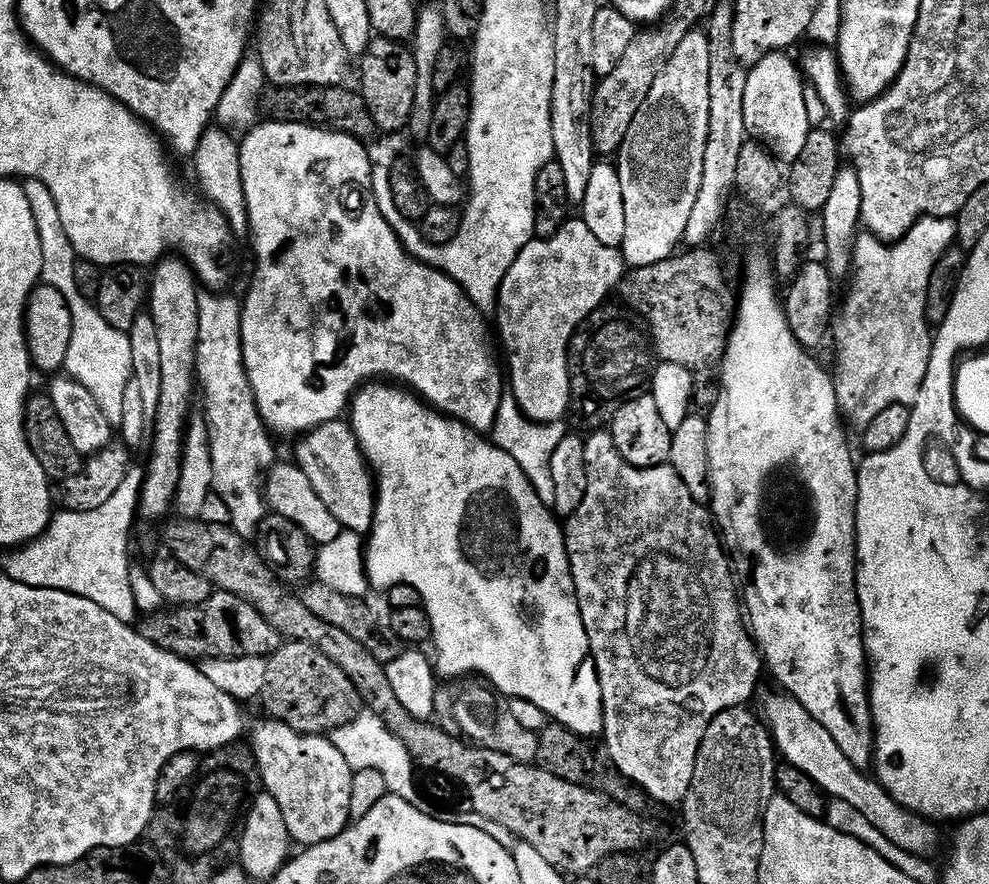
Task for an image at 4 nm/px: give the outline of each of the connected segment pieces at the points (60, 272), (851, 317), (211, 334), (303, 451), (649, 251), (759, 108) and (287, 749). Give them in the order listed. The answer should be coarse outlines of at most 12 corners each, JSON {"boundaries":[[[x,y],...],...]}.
{"boundaries":[[[23,181],[43,283],[72,319],[63,371],[119,417],[130,338],[68,277],[78,257],[50,190]],[[956,221],[857,239],[834,320],[857,430],[929,379],[932,272]],[[198,296],[211,491],[250,538],[277,461],[244,369],[241,303]],[[344,422],[313,428],[294,460],[341,529],[367,533],[370,469]],[[708,38],[680,39],[616,158],[632,270],[675,255],[702,188]],[[791,55],[747,69],[745,130],[781,165],[814,130]],[[270,720],[252,738],[289,839],[331,840],[348,814],[344,758]]]}

